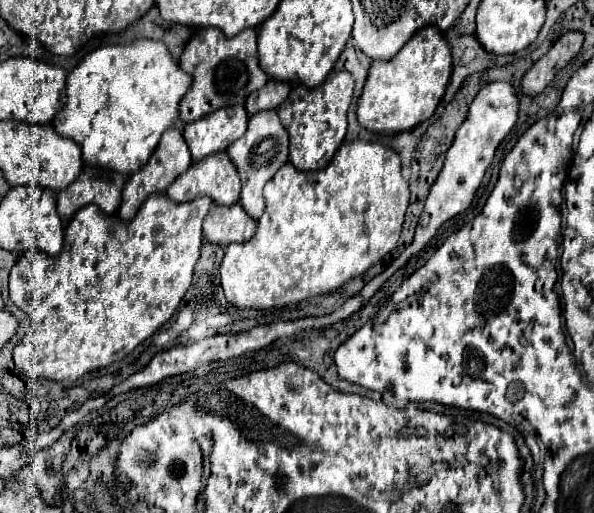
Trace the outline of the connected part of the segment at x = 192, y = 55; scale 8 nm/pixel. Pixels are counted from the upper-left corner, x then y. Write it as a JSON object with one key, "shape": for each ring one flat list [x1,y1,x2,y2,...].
{"shape":[[204,27,194,33,194,37,184,47,184,53,180,57,180,67,192,77,190,89,182,97,180,105,180,121,192,123,220,107,226,105,244,105,246,97,260,87,266,85,268,75,258,65,256,55,256,31,240,31,234,39,226,39,220,29,216,27]]}

